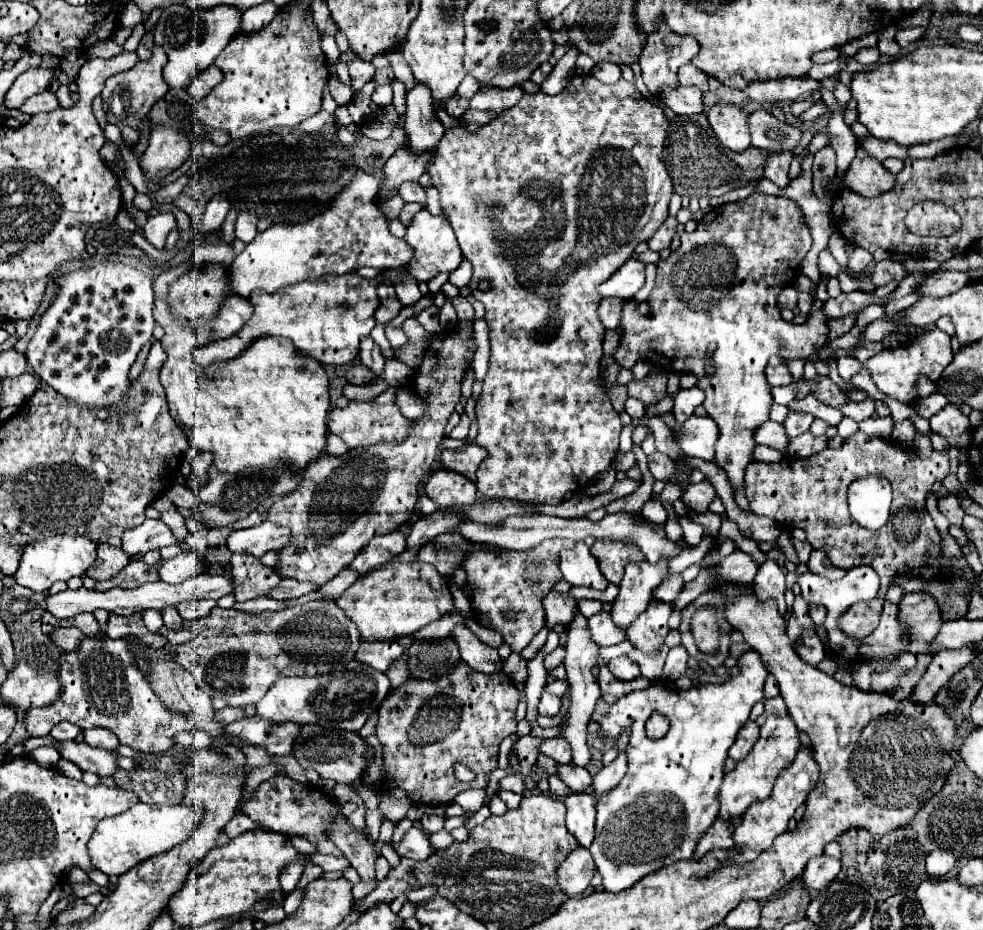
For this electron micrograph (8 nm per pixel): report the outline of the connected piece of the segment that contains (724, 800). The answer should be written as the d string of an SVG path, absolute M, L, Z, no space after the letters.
M772 714L760 728L760 740L754 744L750 754L744 760L740 760L732 772L724 776L724 784L720 788L720 814L718 816L722 820L730 820L732 816L744 814L744 810L752 802L768 798L768 794L772 792L774 780L784 768L788 768L794 762L798 750L800 750L800 732L796 730L792 718L788 714L786 716Z

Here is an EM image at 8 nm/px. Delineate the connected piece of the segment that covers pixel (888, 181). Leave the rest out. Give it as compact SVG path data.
M858 148L856 158L850 162L848 170L842 176L830 178L826 190L830 194L840 190L850 190L864 198L876 198L882 196L892 186L894 186L894 176L876 158Z

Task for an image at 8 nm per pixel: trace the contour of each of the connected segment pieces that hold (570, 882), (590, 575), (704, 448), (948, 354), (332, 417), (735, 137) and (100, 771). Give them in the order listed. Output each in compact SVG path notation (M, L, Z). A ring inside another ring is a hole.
M576 848L568 858L556 868L556 882L560 882L560 890L570 898L580 896L588 886L596 872L592 856L586 848Z
M578 542L574 550L562 550L560 572L572 586L588 586L596 590L606 590L608 580L600 574L596 558L584 542Z
M670 412L660 414L660 418L666 422L668 428L680 430L678 446L682 448L682 452L686 456L702 458L708 462L714 460L714 444L718 438L718 430L716 430L716 422L712 422L712 418L692 416L692 418L688 418L688 422L676 422Z
M939 328L919 334L914 342L908 346L900 346L896 350L882 350L878 354L874 354L868 362L862 364L862 368L866 368L876 384L876 388L890 396L896 398L898 402L904 404L914 404L918 400L918 388L916 388L916 380L920 376L926 376L930 380L938 380L944 372L944 368L952 362L954 354L952 354L951 337L942 332Z
M350 400L346 408L334 408L328 414L328 430L334 436L340 436L350 448L370 446L378 442L400 442L408 436L416 422L402 416L400 408L396 404L376 404L374 400L362 402L362 400Z
M714 104L708 112L706 118L712 126L712 130L716 132L718 140L734 150L734 152L742 152L746 148L750 148L750 130L748 130L748 114L742 106L738 104Z
M54 742L52 744L62 758L74 762L80 770L94 772L98 776L112 776L116 772L116 754L108 750L100 750L94 746L88 746L86 742Z

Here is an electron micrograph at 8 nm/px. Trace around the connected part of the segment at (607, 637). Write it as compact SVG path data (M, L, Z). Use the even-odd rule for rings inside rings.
M604 610L588 618L588 632L592 642L596 642L598 646L614 646L626 640L626 634L612 624L610 614Z

